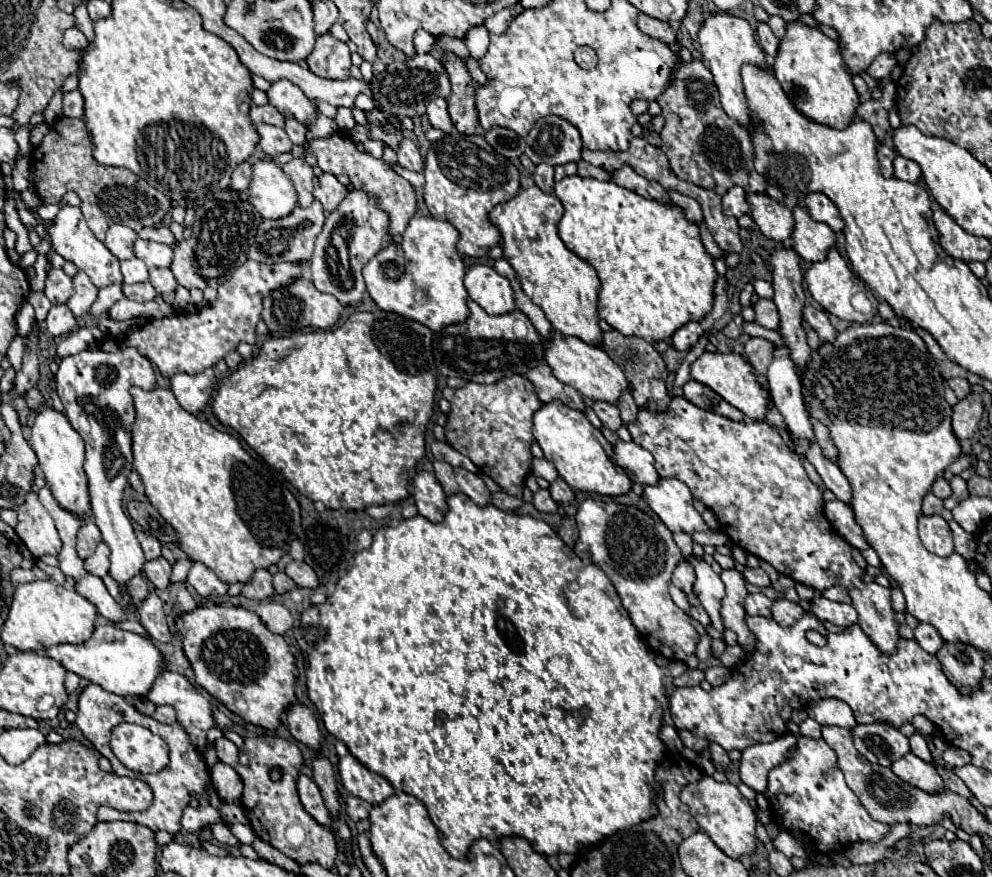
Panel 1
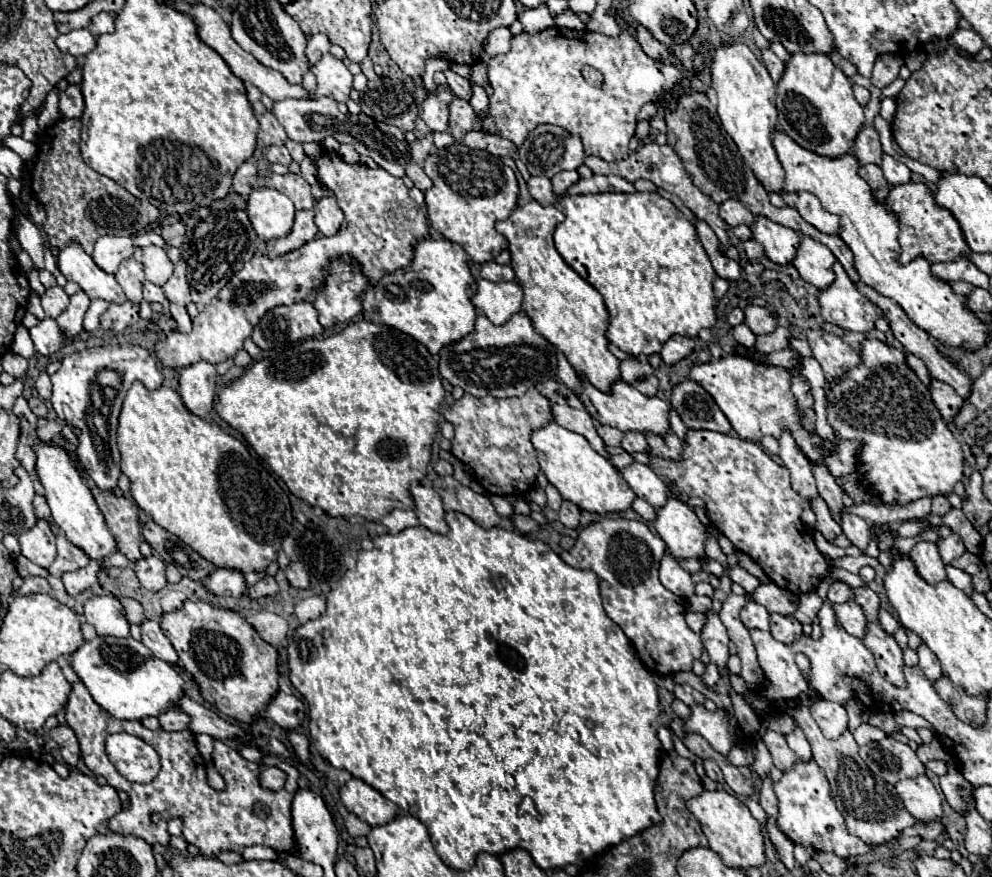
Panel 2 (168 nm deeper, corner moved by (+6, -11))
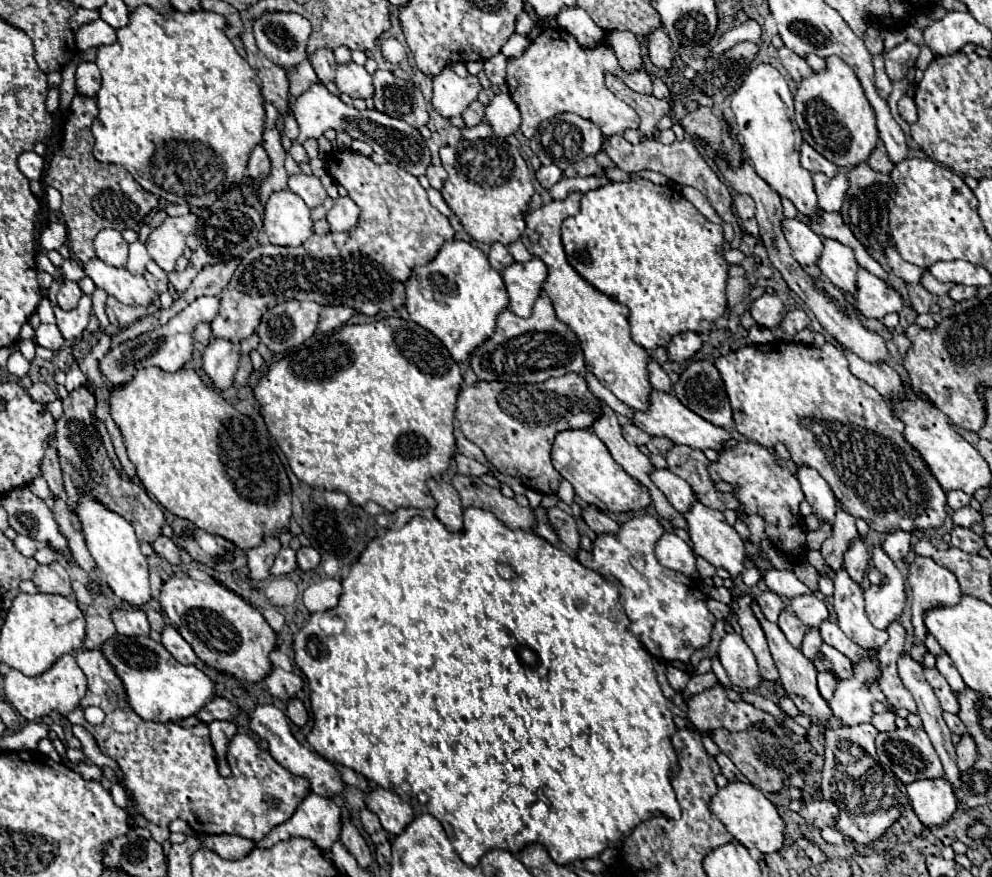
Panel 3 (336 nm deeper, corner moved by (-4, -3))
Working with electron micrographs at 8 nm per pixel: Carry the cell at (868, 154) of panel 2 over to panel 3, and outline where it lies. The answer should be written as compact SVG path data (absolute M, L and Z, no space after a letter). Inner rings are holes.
M878 142L878 146L874 148L874 152L870 154L868 164L870 164L876 172L882 172L882 174L890 174L890 170L894 168L894 164L890 162L888 152L884 150L884 144L882 144L882 142Z

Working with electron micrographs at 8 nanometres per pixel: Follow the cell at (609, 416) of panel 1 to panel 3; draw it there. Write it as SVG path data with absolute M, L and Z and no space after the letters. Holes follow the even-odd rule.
M634 424L622 426L622 434L624 434L624 438L626 438L628 444L636 444L636 446L642 446L642 444L646 444L652 438L646 432L642 432L640 428L636 428Z

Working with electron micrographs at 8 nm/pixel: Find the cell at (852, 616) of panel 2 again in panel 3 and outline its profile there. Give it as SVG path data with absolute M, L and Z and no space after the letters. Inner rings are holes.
M880 544L872 546L870 556L872 556L874 566L882 572L884 582L864 590L866 614L868 614L868 620L872 622L872 626L886 630L888 624L898 620L902 614L904 602L906 602L904 580Z

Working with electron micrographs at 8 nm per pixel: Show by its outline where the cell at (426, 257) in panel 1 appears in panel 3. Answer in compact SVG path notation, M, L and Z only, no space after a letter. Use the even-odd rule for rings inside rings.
M464 240L446 242L432 262L416 266L406 282L406 310L410 320L436 334L454 360L468 362L470 352L492 336L496 316L508 306L502 276L488 264L486 254Z

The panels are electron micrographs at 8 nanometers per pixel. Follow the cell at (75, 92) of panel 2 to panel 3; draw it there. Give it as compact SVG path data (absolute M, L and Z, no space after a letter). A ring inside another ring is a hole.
M80 62L76 70L76 90L82 96L94 98L100 90L100 70L94 62Z

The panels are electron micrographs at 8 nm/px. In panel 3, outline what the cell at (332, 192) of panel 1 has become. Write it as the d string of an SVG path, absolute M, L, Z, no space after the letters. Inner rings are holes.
M338 196L334 200L332 210L326 214L326 220L328 220L328 224L334 232L348 232L356 226L358 214L360 214L360 210L358 210L358 206L354 204L352 198Z

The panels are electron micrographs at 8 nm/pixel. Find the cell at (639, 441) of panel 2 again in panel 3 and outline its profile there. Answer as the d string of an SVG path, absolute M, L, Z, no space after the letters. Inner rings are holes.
M652 438L648 444L648 450L652 452L652 454L660 454L660 456L666 456L666 452L668 452L668 448L672 446L672 442L668 442L668 438Z

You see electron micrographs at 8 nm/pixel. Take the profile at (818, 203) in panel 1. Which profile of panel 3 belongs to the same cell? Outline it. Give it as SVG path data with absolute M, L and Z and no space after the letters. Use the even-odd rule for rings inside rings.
M814 174L814 188L818 194L818 208L824 212L840 212L840 206L844 202L844 194L848 190L848 176L838 174L836 178L828 178L824 174Z

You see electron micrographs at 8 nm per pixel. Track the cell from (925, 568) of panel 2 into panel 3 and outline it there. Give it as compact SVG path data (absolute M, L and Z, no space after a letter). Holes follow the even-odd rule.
M916 556L908 568L908 582L912 588L912 624L916 642L924 642L926 626L924 612L934 606L952 606L958 604L962 590L956 582L956 576L926 556Z

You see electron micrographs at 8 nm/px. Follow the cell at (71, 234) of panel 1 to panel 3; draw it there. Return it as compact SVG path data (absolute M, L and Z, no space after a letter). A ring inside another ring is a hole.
M90 258L88 262L82 262L84 274L92 278L92 282L102 288L106 294L118 298L122 304L142 304L150 306L150 302L156 298L156 294L150 290L148 282L142 276L132 276L126 268L114 268L100 258Z

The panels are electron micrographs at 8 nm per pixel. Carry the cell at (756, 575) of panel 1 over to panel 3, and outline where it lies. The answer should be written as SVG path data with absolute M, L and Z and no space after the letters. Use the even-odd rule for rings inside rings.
M802 594L792 598L790 608L806 626L820 626L820 622L828 618L826 604L818 600L814 594Z

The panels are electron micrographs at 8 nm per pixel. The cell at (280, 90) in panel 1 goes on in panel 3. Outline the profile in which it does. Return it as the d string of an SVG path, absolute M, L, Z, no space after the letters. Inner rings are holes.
M320 82L310 86L298 98L294 98L292 104L290 104L290 110L292 110L294 118L298 118L298 124L300 124L300 135L296 140L300 144L307 138L318 139L320 134L324 134L328 130L328 124L322 118L330 118L332 130L346 132L354 140L362 140L362 142L370 144L376 154L384 156L390 164L398 164L400 168L404 168L412 176L422 176L426 172L426 166L430 164L430 150L428 150L428 146L424 144L424 138L420 136L420 132L414 126L406 124L404 120L382 114L378 110L356 110L354 106L346 106L336 94L332 94Z

